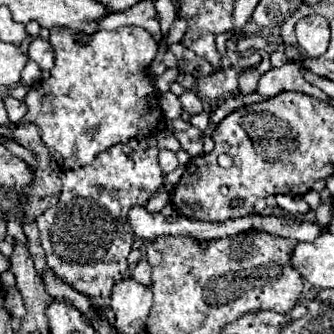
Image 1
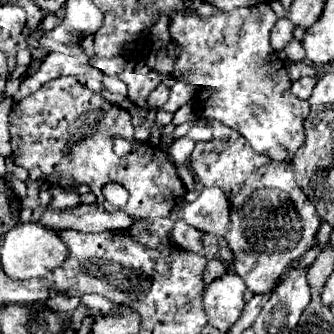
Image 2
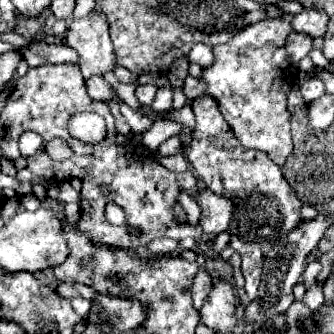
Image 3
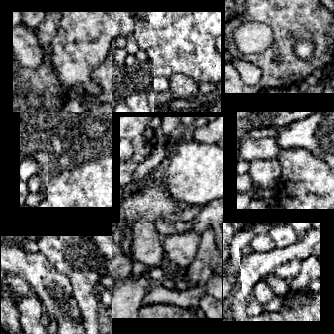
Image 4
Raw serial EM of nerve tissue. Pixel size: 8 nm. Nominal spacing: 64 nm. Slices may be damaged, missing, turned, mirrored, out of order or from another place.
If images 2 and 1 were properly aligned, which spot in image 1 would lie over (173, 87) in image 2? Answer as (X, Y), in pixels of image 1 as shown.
(177, 97)

